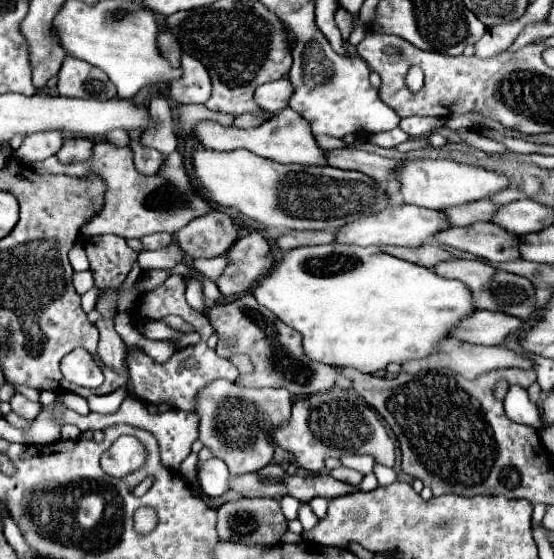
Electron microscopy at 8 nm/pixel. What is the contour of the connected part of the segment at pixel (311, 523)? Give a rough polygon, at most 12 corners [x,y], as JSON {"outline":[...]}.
{"outline":[[305,503],[299,509],[299,521],[305,531],[317,525],[317,515]]}

